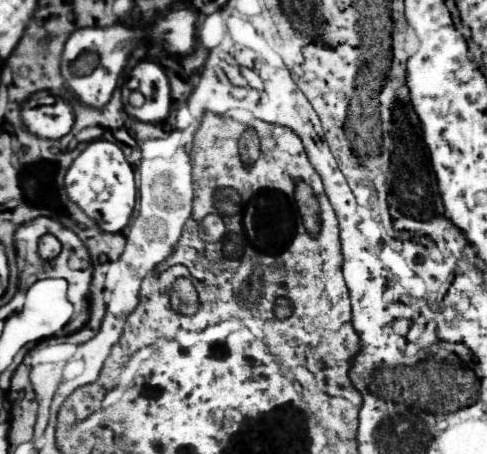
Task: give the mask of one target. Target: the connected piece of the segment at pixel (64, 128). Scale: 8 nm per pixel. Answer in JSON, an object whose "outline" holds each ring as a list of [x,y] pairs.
{"outline":[[[31,97],[23,103],[23,123],[25,127],[45,139],[59,139],[61,135],[67,135],[73,127],[73,109],[69,101],[55,99],[52,103],[39,103],[39,97]]]}

